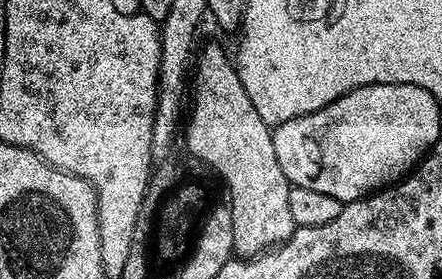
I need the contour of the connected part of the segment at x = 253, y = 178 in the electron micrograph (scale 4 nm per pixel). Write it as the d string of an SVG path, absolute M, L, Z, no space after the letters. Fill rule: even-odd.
M207 45L198 50L197 60L193 65L193 79L195 75L195 106L191 109L191 122L187 125L187 149L195 157L200 157L205 164L211 169L219 172L221 180L227 184L227 193L231 196L229 208L233 215L233 243L235 244L235 253L239 255L258 255L282 242L290 239L291 234L295 232L297 226L293 219L293 214L289 211L289 191L291 190L291 182L287 180L285 171L281 171L281 163L277 163L277 151L273 151L273 132L272 126L265 123L265 119L261 119L261 115L257 115L257 107L253 107L253 99L249 99L245 87L241 87L241 79L239 71L234 60L227 58L227 53L219 45Z

